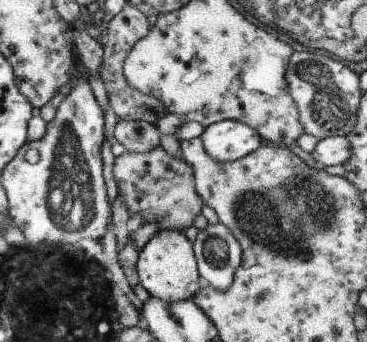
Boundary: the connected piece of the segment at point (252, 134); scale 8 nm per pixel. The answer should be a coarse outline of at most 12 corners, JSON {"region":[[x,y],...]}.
{"region":[[236,120],[214,122],[199,138],[212,159],[235,162],[264,144]]}

